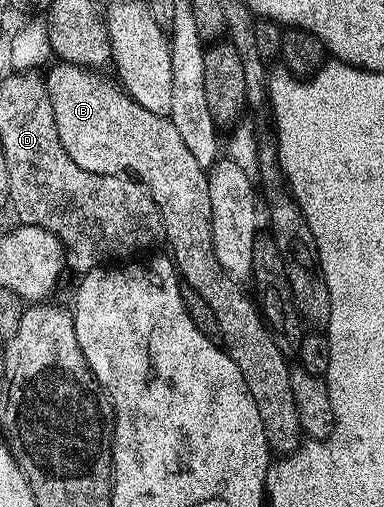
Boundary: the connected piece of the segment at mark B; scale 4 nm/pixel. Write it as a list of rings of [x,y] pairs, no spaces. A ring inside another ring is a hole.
[[[62,62],[56,65],[47,76],[47,92],[51,96],[57,138],[65,154],[69,154],[69,158],[73,158],[73,162],[77,162],[81,170],[89,170],[93,174],[102,176],[130,174],[146,188],[147,194],[153,198],[155,207],[163,215],[163,235],[166,247],[171,247],[170,259],[174,260],[182,283],[197,294],[201,294],[201,298],[205,298],[205,303],[213,309],[219,327],[218,339],[233,358],[233,362],[237,362],[241,374],[245,374],[245,386],[249,386],[249,394],[253,394],[253,402],[257,402],[257,410],[261,410],[261,422],[267,431],[268,441],[276,453],[293,452],[301,442],[301,429],[297,402],[293,398],[291,385],[292,365],[287,364],[283,358],[284,349],[275,343],[275,338],[271,335],[270,327],[263,319],[256,301],[248,293],[247,297],[239,285],[242,283],[236,277],[230,276],[221,266],[221,262],[217,262],[211,233],[211,203],[207,172],[186,148],[181,133],[177,131],[177,126],[173,126],[170,118],[145,110],[144,106],[139,105],[118,85],[113,86],[99,78],[96,71]]]

